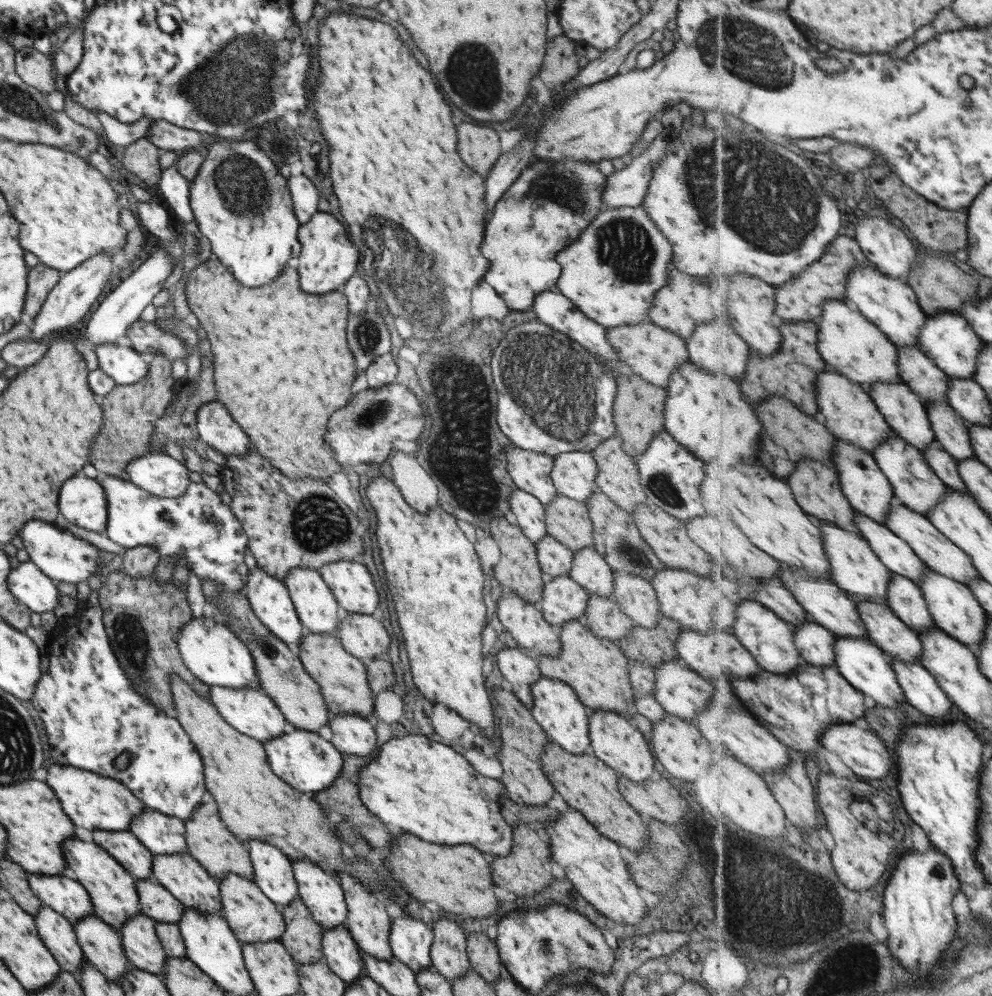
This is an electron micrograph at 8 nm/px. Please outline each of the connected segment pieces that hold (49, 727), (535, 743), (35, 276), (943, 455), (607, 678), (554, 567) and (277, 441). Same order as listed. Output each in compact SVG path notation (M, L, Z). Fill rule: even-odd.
M90 606L79 616L74 614L68 621L57 624L51 634L57 636L60 642L49 646L47 671L35 682L33 698L30 699L37 710L41 730L47 735L48 757L57 765L80 768L115 779L127 787L146 809L187 820L197 805L207 798L199 753L176 718L165 716L151 706L147 699L139 696L135 688L131 688L131 680L125 676L114 652L111 652L109 639L103 629L101 608ZM123 752L128 752L131 757L129 765L124 770L117 770L113 768L113 763Z
M494 688L492 692L499 709L499 728L501 744L497 753L502 774L499 781L505 787L505 796L517 804L529 804L529 806L545 805L553 796L553 787L549 784L542 770L539 756L543 754L543 746L549 742L543 729L533 720L530 709L525 708L518 698L509 691Z
M39 262L28 269L27 289L25 297L23 297L25 301L21 310L25 316L33 318L37 315L45 297L51 291L51 288L54 288L61 275L60 271L56 271Z
M935 444L922 452L931 468L947 487L970 495L970 490L967 489L966 483L959 473L959 461L952 454Z
M568 621L557 629L559 632L559 654L557 656L540 656L536 660L539 672L543 677L563 681L577 695L579 702L588 711L607 710L629 716L627 703L633 704L635 692L629 683L628 658L618 643L593 636L583 621Z
M546 534L539 542L534 543L534 548L541 574L568 576L568 570L573 563L573 553L566 546Z
M214 255L209 256L205 262L201 262L201 264L198 264L195 266L188 276L184 279L186 280L186 286L183 287L183 295L185 295L185 299L187 299L187 304L189 307L190 312L192 312L195 315L195 318L197 319L197 322L199 324L199 327L205 331L205 339L207 339L207 342L210 344L210 362L213 369L213 387L215 387L215 395L214 400L219 401L225 407L225 410L229 413L229 416L235 421L235 424L239 425L239 428L245 432L247 435L247 438L249 438L249 443L252 448L254 448L261 456L263 456L264 459L267 460L267 462L272 466L277 468L283 476L287 476L289 480L321 480L321 483L325 483L325 480L329 478L330 476L333 476L333 474L337 474L337 472L344 472L349 473L345 471L344 468L341 468L339 466L339 463L335 461L335 457L333 457L333 453L331 453L331 449L329 449L329 445L325 443L325 432L326 432L326 426L327 426L327 418L337 410L337 408L341 408L341 406L345 406L349 400L351 400L351 384L353 384L353 380L355 380L355 366L353 366L353 358L351 358L351 351L347 349L347 339L345 339L345 326L347 326L347 316L349 314L347 310L347 301L345 301L345 295L339 290L339 291L333 291L333 292L327 292L325 294L307 294L307 292L303 292L303 290L299 287L299 278L297 275L297 271L289 266L285 266L281 272L279 272L279 276L277 276L270 284L259 286L257 288L247 288L245 286L242 286L237 282L237 280L234 280L231 277L231 273L227 272L227 269L216 259Z

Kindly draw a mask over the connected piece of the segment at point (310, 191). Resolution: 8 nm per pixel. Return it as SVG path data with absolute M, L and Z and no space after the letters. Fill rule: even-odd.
M301 175L289 176L286 179L287 189L291 195L291 208L300 224L305 224L313 213L317 212L317 189L306 177Z

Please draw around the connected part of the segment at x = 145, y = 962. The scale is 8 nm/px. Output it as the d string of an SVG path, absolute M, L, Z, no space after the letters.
M138 913L125 920L115 932L119 934L123 953L130 965L161 978L167 956L155 933L155 920Z

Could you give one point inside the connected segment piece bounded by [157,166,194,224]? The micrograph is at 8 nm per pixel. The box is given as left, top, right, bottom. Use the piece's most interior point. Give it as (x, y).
(174, 188)

